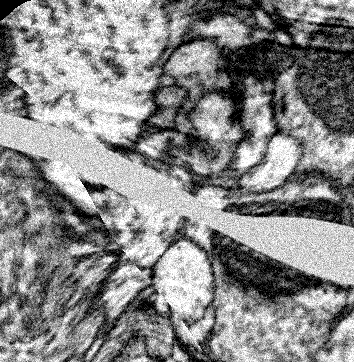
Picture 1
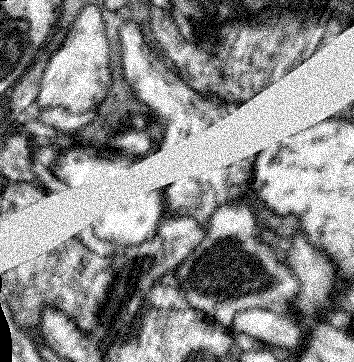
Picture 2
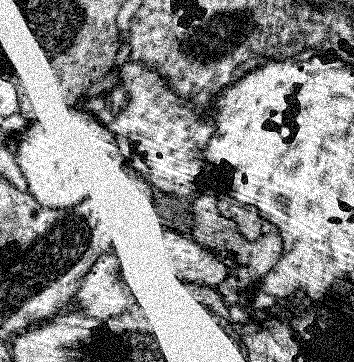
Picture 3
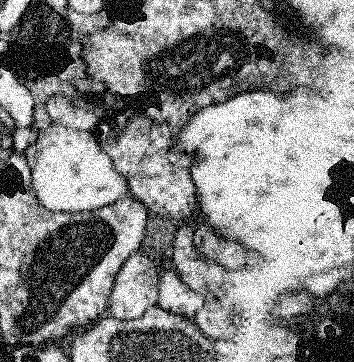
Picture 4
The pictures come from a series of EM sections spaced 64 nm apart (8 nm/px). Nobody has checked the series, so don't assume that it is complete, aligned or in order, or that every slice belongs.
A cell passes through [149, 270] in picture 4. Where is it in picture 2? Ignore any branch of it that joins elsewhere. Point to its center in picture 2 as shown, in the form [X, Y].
[160, 295]

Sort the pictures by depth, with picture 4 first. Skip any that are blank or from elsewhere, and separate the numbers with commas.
4, 3, 1, 2

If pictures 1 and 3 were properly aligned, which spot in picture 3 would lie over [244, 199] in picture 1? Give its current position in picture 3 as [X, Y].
[91, 250]

